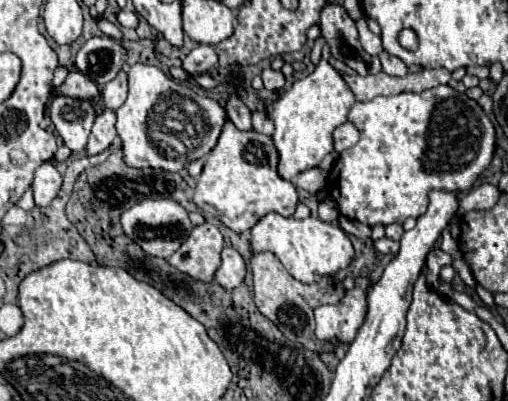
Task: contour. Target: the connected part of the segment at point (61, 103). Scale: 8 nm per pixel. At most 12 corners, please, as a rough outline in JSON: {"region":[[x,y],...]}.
{"region":[[50,99],[48,115],[72,153],[86,149],[96,117],[88,101]]}

